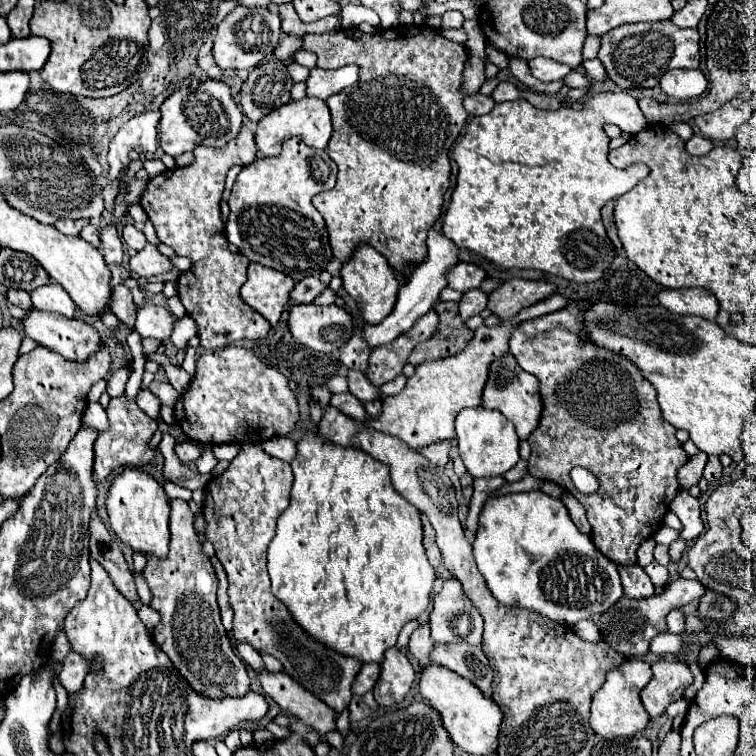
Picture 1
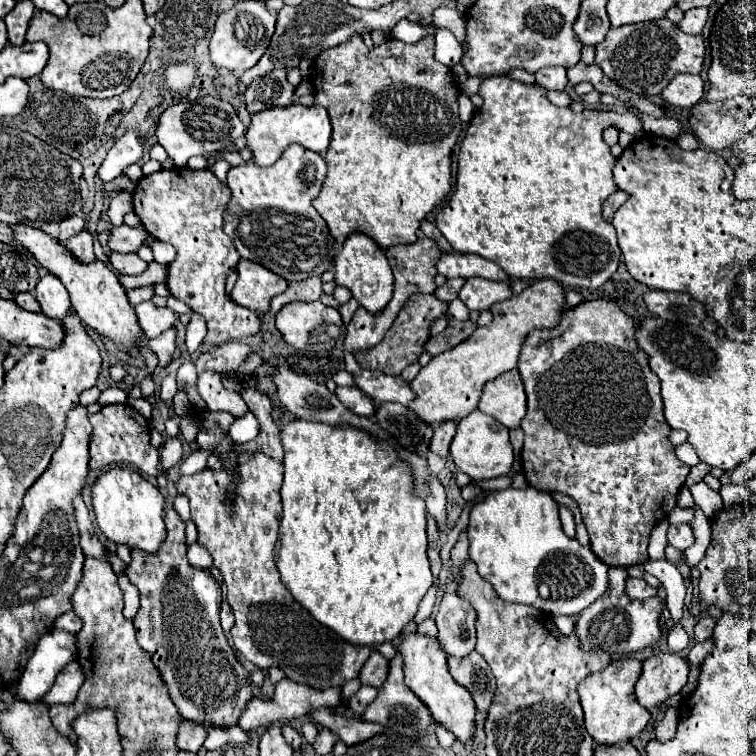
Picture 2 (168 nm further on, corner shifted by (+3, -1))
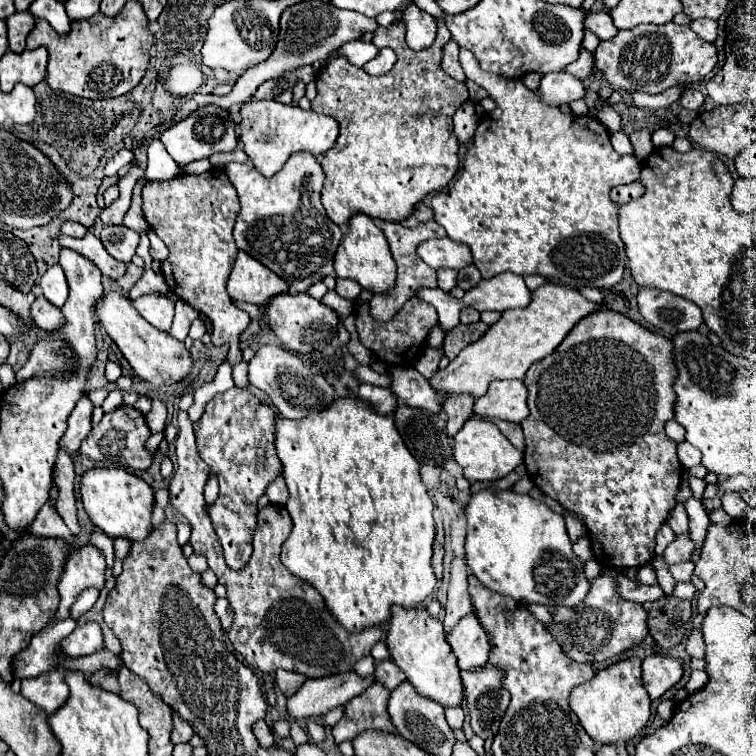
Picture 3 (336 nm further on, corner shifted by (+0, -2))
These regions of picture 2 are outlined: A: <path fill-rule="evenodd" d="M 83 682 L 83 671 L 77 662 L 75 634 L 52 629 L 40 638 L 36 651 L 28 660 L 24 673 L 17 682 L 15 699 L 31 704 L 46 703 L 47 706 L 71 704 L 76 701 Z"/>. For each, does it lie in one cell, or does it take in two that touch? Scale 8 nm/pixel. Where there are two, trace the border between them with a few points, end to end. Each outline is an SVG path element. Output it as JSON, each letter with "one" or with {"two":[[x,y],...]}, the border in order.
{"A":{"two":[[76,659],[72,659],[55,676],[53,684],[42,697],[43,702]]}}

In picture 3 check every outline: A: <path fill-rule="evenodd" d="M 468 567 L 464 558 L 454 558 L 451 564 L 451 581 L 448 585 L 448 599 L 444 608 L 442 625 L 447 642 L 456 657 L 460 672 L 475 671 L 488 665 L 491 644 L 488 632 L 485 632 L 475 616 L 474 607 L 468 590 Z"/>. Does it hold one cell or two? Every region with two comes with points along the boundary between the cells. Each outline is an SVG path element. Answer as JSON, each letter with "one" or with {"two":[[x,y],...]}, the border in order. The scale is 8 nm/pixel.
{"A":{"two":[[473,612],[463,616],[446,636]]}}

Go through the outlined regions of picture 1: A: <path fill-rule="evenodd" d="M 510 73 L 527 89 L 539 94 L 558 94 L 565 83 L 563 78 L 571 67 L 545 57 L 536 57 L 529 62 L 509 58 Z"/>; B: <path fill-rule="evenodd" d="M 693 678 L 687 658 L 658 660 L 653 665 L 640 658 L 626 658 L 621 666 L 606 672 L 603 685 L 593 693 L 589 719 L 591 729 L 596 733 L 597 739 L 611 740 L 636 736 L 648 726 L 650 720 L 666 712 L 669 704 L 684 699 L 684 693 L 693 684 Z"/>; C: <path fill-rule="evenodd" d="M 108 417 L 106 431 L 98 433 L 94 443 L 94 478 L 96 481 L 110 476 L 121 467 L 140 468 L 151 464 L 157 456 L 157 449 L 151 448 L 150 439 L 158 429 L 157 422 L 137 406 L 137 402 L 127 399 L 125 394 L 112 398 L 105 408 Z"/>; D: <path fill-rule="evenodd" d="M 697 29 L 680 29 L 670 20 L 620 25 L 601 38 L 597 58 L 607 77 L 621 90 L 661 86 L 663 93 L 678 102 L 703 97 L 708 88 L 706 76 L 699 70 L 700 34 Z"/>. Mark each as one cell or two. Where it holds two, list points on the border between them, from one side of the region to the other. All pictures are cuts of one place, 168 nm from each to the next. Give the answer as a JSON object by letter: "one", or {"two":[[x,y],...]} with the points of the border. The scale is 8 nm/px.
{"A":{"two":[[528,62],[529,73],[536,79],[545,83],[562,80]]},"B":{"two":[[651,665],[652,674],[650,679],[642,687],[639,694],[642,706],[650,719]]},"C":"one","D":{"two":[[697,68],[669,70],[660,79],[660,84]]}}

